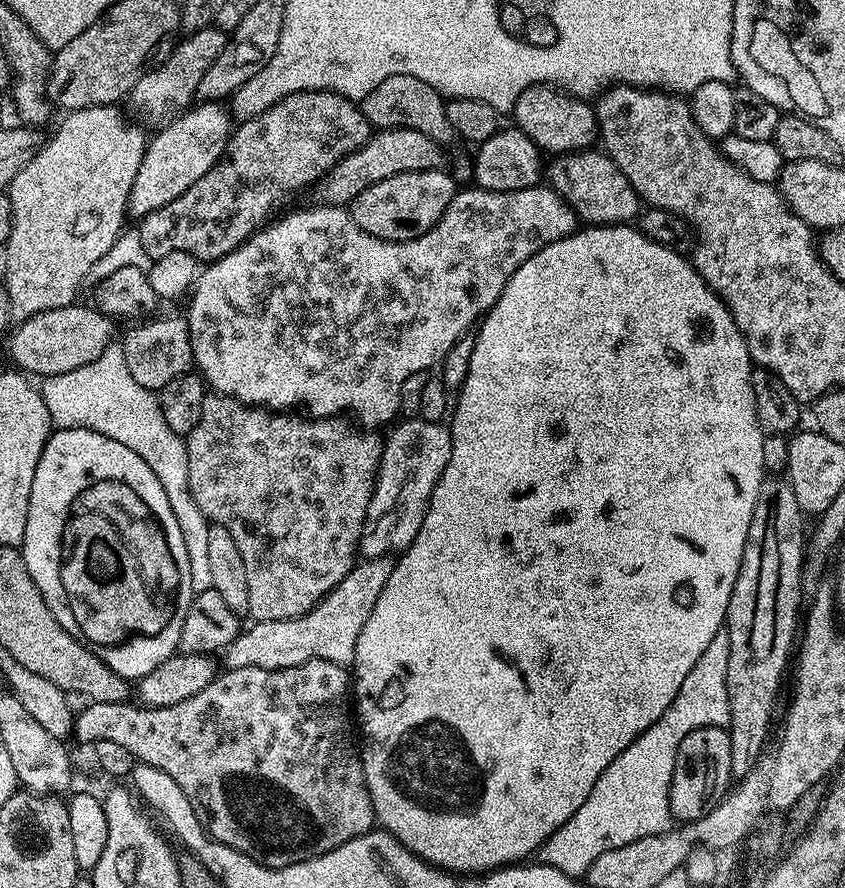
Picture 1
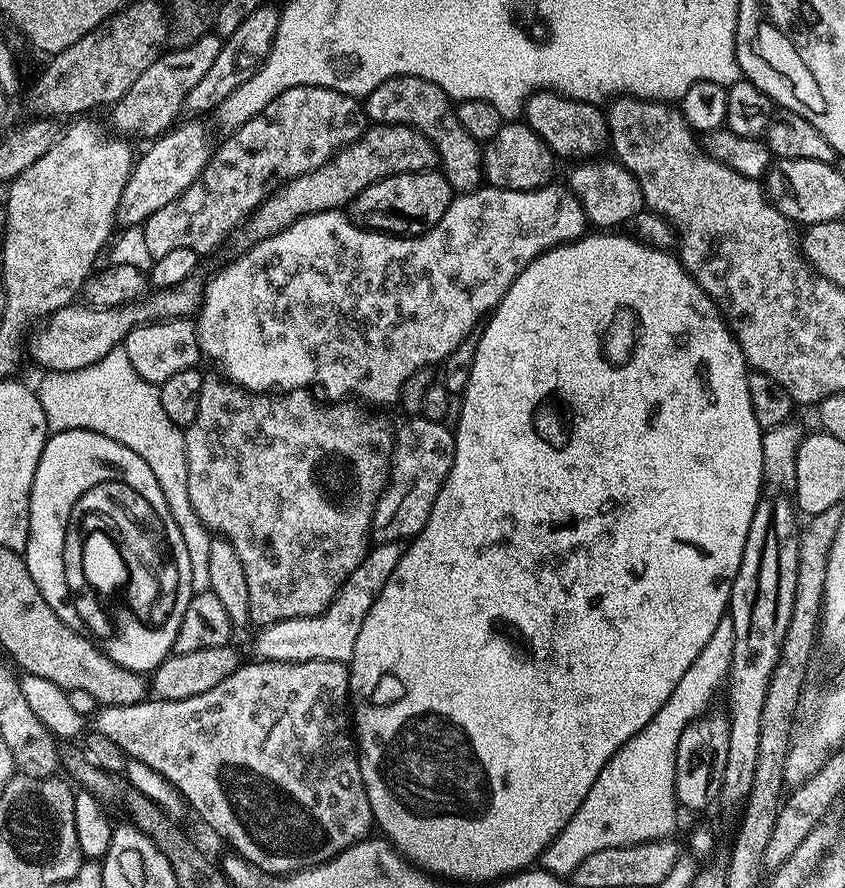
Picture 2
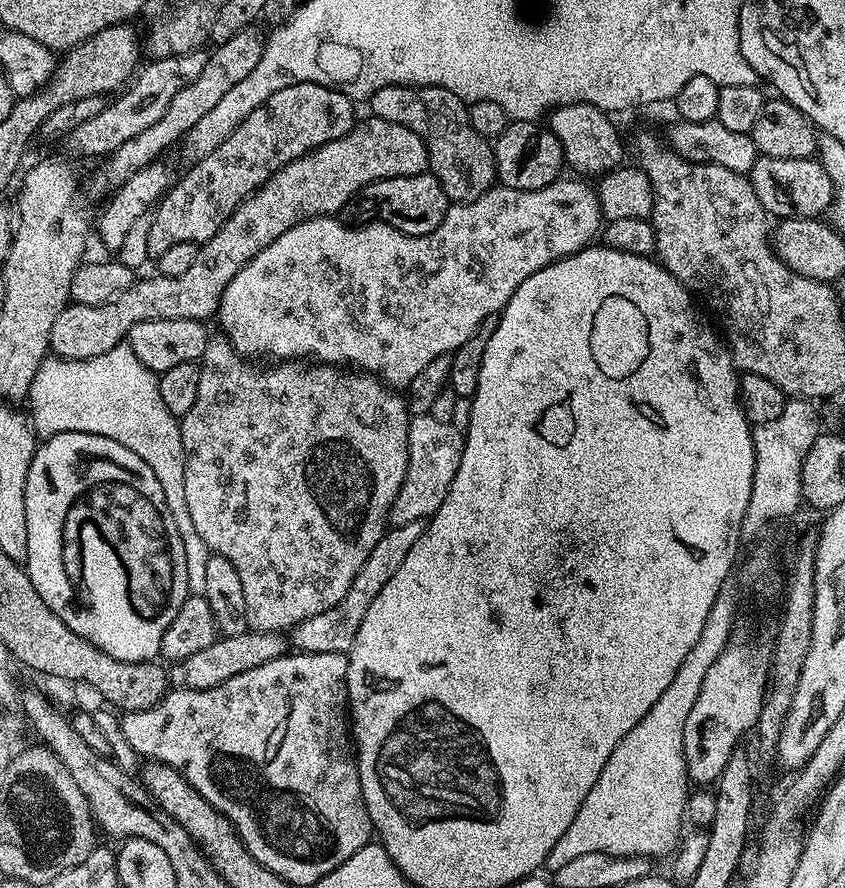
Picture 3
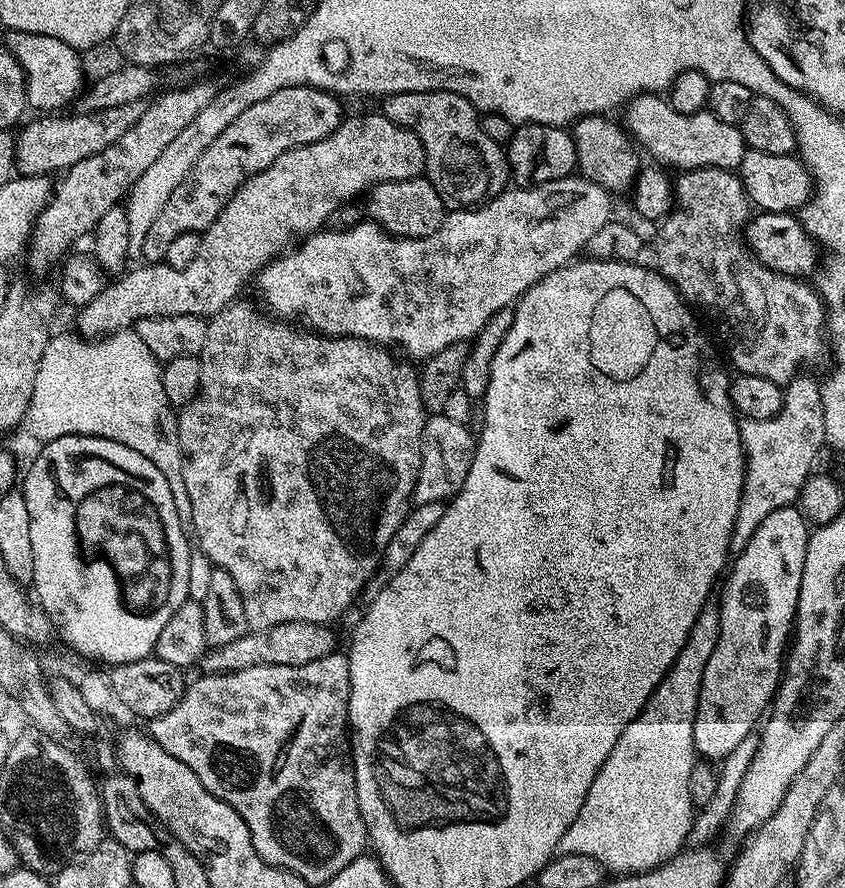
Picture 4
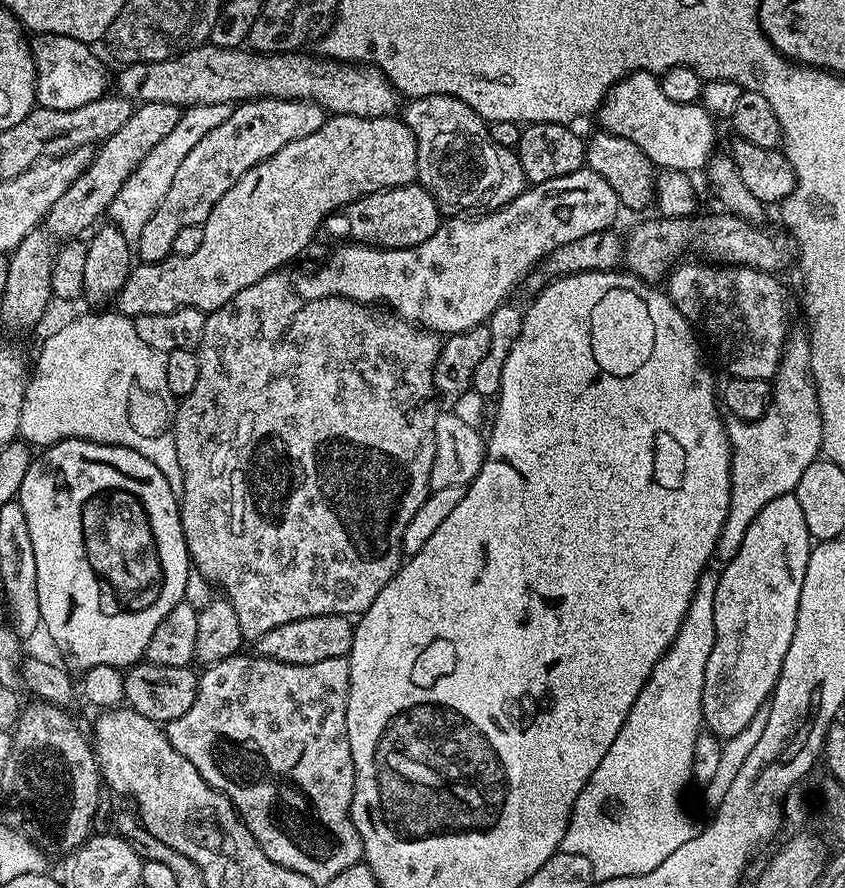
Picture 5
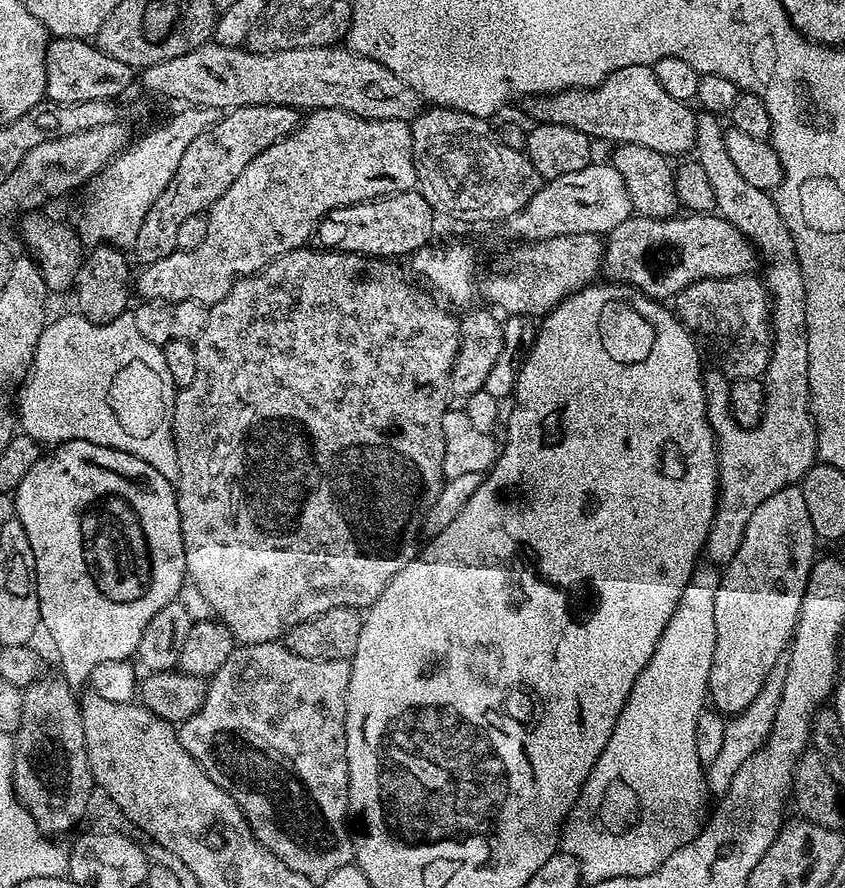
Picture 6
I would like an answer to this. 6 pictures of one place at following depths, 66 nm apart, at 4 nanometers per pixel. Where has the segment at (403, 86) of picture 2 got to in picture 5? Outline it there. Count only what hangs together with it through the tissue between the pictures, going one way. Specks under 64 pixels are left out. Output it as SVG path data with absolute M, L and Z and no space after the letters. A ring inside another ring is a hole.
M446 94L418 96L409 99L402 108L404 125L414 134L418 162L416 180L436 199L436 203L448 214L483 214L496 212L506 206L526 187L520 157L511 148L503 148L488 137L488 124L466 102Z

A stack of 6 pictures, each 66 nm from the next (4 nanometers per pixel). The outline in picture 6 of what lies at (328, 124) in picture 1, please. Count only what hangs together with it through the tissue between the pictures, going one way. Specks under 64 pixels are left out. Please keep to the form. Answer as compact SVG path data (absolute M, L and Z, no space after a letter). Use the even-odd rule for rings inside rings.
M277 104L234 108L221 115L216 124L210 126L210 130L198 134L198 138L190 142L186 154L182 154L182 162L178 162L178 170L174 170L174 178L170 178L170 186L166 186L166 190L154 198L154 206L146 210L142 230L138 230L135 251L151 254L177 251L178 226L182 226L182 221L207 213L212 204L218 202L218 198L222 198L230 186L234 186L234 178L238 178L238 174L250 166L255 156L295 130L301 120L301 113L297 109Z

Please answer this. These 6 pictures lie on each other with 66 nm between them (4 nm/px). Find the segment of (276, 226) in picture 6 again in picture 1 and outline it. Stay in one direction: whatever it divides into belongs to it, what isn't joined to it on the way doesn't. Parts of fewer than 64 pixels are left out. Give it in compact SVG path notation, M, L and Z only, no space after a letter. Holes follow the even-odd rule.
M385 128L373 131L367 142L349 156L341 158L336 165L324 175L324 179L315 185L314 191L321 205L348 206L352 199L366 186L382 182L382 178L394 178L394 174L403 172L421 172L441 167L445 162L441 145L435 144L426 134L413 128ZM80 302L39 312L19 321L15 325L16 329L11 329L13 332L12 341L8 344L8 356L16 363L13 365L19 371L33 377L66 374L70 370L78 370L78 366L86 366L86 362L94 362L94 358L98 358L98 354L102 354L102 350L113 343L112 324L113 317L105 316L94 306L83 308Z

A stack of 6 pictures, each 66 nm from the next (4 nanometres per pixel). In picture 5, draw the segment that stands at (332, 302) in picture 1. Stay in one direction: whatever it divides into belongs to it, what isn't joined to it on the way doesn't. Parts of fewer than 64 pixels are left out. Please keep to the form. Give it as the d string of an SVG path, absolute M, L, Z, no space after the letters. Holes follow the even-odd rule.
M585 166L578 169L574 174L566 174L562 178L550 178L550 182L542 182L541 184L533 184L525 187L522 194L518 194L518 198L514 198L506 206L502 206L496 212L485 212L477 215L475 218L448 218L441 223L439 230L430 238L426 238L426 242L418 242L418 246L410 246L409 248L377 248L370 244L361 244L359 242L344 242L339 245L340 248L321 268L316 268L313 272L305 274L301 280L295 281L296 290L301 296L305 296L308 300L321 300L327 296L340 296L343 300L354 300L357 304L365 306L380 306L376 304L385 304L385 309L391 310L399 315L400 319L415 324L429 332L437 334L451 334L456 332L468 331L471 328L483 325L494 314L494 310L498 310L498 306L505 303L509 299L508 296L524 279L528 276L532 264L536 264L539 260L547 261L556 249L574 242L578 238L582 238L586 234L594 234L603 228L611 228L617 222L616 215L622 212L622 205L618 194L614 192L614 186L610 186L610 182L606 182L606 178L602 178L602 174L592 171L591 168Z

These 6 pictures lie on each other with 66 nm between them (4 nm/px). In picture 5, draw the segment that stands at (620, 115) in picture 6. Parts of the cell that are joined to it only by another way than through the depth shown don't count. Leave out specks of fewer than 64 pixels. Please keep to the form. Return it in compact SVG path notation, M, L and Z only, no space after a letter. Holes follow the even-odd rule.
M632 72L624 76L604 96L598 109L599 127L605 132L626 138L650 158L657 169L686 172L707 169L716 148L717 121L700 103L670 102L662 94L659 79L651 72Z

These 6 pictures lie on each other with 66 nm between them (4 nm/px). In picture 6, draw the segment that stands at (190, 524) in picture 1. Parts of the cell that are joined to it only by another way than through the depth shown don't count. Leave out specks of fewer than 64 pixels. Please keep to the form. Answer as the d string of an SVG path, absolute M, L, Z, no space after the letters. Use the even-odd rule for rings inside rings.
M135 311L123 312L121 316L105 324L95 324L79 314L60 316L57 320L55 317L49 319L48 325L42 330L42 338L38 338L36 361L32 364L28 379L24 381L19 389L20 412L18 411L18 424L23 435L30 436L48 446L63 444L65 440L85 440L86 442L94 442L98 446L106 446L114 450L122 450L126 454L134 454L138 458L142 458L142 462L154 466L154 470L158 470L158 474L162 474L162 478L174 482L178 478L178 450L174 446L174 438L172 437L172 407L176 404L177 391L174 386L174 378L170 378L170 369L166 366L163 347L150 342L150 338L142 336L136 325Z

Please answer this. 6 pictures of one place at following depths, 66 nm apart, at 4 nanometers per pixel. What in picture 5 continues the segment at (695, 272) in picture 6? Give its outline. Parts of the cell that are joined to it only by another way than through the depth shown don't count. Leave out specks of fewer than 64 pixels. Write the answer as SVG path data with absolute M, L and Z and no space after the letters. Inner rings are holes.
M719 214L720 216L693 215L691 218L655 218L656 220L644 220L629 235L626 240L626 268L632 275L649 282L660 282L672 271L678 258L687 250L690 244L694 244L701 252L703 259L708 262L739 266L742 268L756 268L760 272L781 274L792 264L792 252L794 253L794 241L787 231L771 232L770 229L760 229L759 223L743 220L740 216L731 214Z

